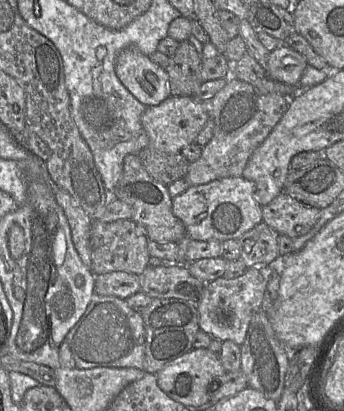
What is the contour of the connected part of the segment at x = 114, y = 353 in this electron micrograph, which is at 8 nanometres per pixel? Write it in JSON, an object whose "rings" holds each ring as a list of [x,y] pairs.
{"rings":[[[93,293],[81,319],[65,337],[76,368],[137,368],[143,370],[145,359],[145,328],[141,313],[129,307],[126,299]]]}

